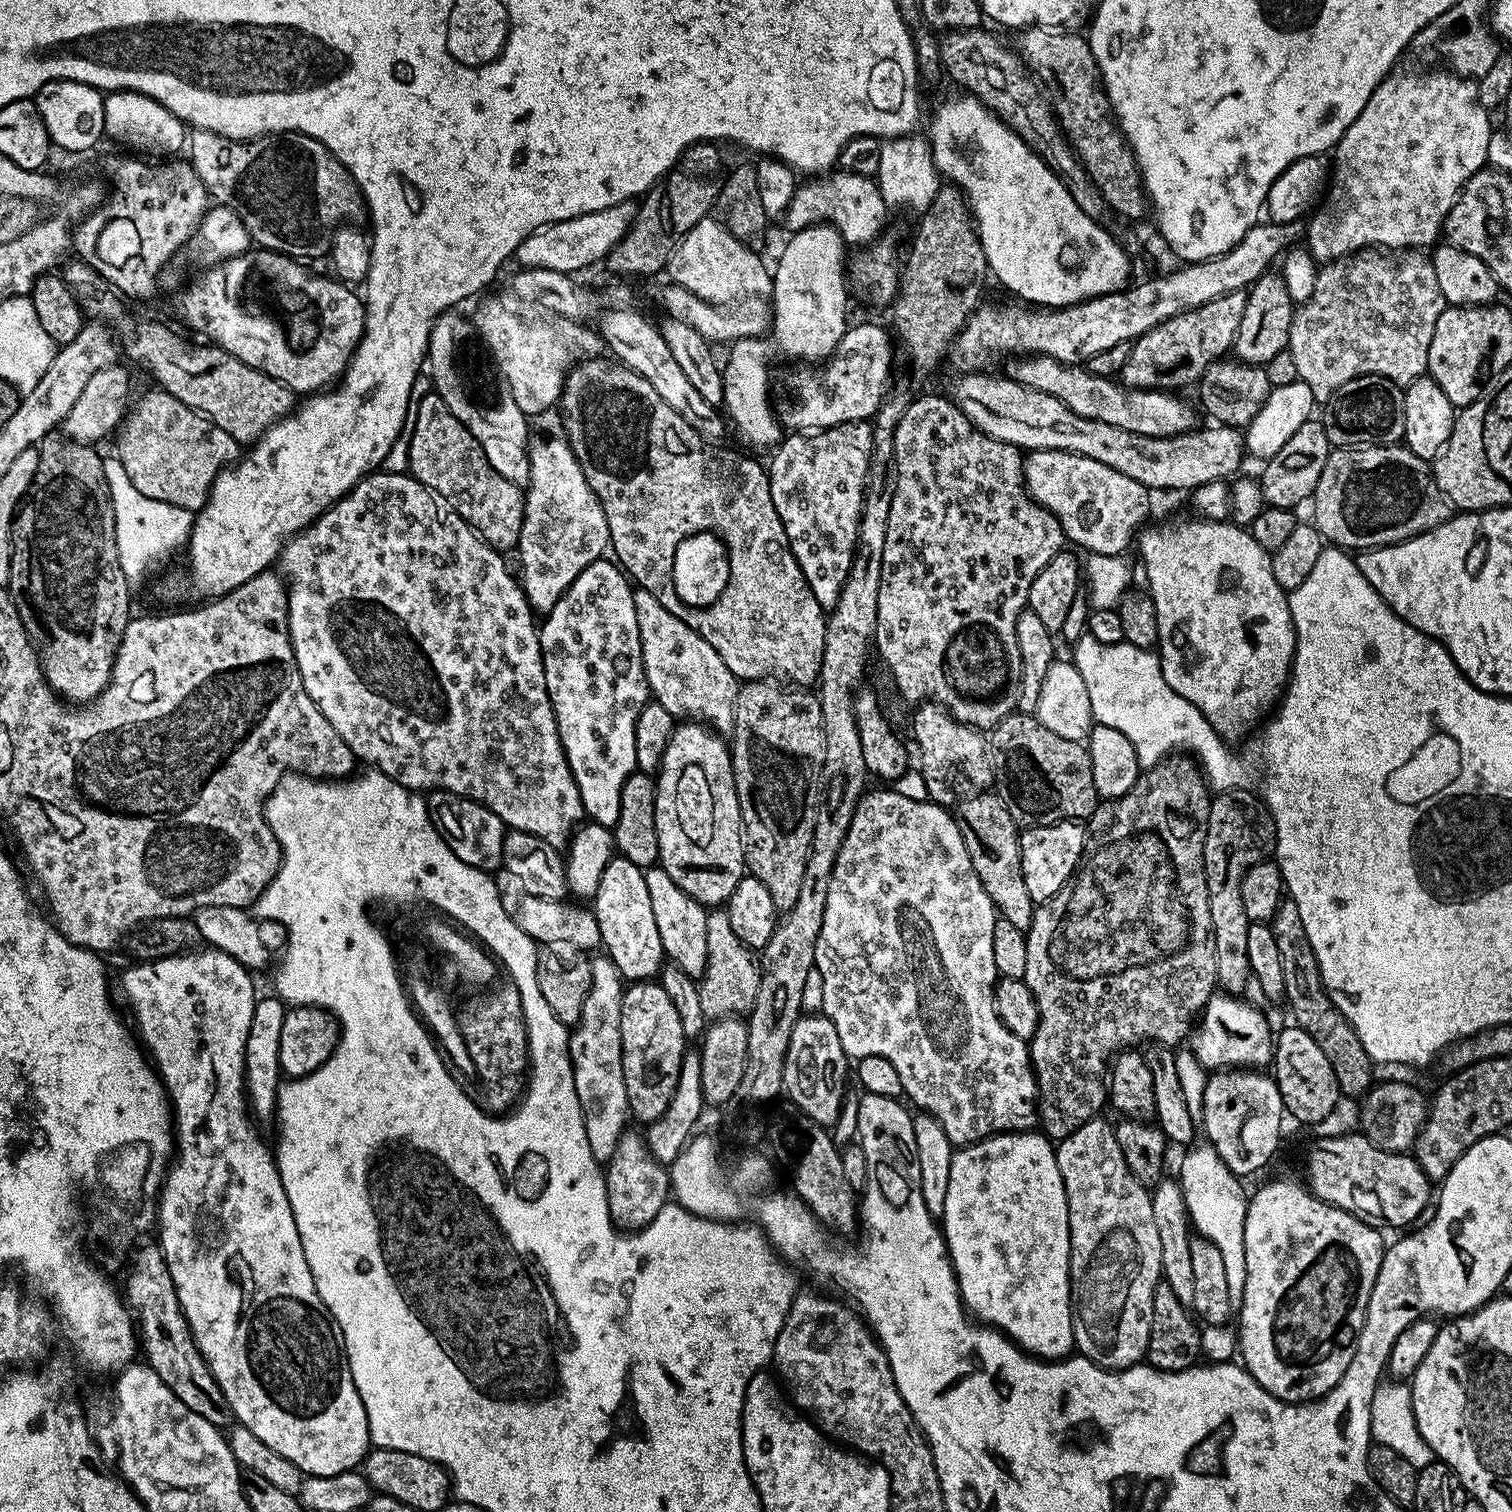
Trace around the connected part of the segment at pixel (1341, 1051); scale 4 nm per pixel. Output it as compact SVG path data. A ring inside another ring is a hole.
M1291 898L1281 899L1276 908L1276 915L1270 921L1274 934L1274 943L1278 945L1278 954L1282 954L1282 978L1286 978L1286 1004L1292 1007L1295 1027L1306 1030L1318 1046L1322 1046L1322 1054L1326 1054L1330 1066L1334 1066L1334 1078L1340 1083L1340 1091L1345 1097L1363 1097L1373 1087L1372 1068L1374 1062L1366 1054L1358 1034L1350 1022L1334 1006L1324 988L1322 974L1318 970L1318 960L1314 958L1314 950L1306 938L1306 926L1302 926L1302 918L1298 918L1298 906L1294 906Z

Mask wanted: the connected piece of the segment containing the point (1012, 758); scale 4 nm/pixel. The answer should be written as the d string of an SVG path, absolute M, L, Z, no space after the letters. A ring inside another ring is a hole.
M1017 710L998 722L990 732L990 759L995 791L1021 829L1063 820L1084 822L1096 811L1098 797L1087 747L1079 740L1061 738L1054 730L1046 730L1035 715Z

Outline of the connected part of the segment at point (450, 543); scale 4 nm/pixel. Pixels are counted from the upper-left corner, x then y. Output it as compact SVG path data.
M373 471L359 480L314 523L291 537L280 551L278 568L288 589L288 637L296 655L302 686L318 710L322 710L326 722L338 730L342 742L350 746L357 761L364 763L365 760L368 766L374 766L375 771L386 774L403 788L411 788L414 792L443 790L467 796L498 814L509 829L534 834L542 838L542 842L550 842L550 846L567 849L573 833L586 815L558 734L556 715L546 690L540 634L537 625L532 625L534 613L524 596L523 587L513 573L513 577L508 573L500 557L503 555L488 545L436 493L403 471L384 471Z

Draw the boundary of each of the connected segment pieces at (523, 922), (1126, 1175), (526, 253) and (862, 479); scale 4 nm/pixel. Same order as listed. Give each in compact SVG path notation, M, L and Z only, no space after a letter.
M503 867L495 873L494 879L496 889L500 892L502 910L506 910L510 922L514 922L514 926L518 926L518 930L522 930L529 938L535 940L537 945L569 944L572 948L581 948L584 952L589 951L588 953L601 947L595 911L588 909L587 912L586 909L579 908L580 904L576 902L568 904L567 899L538 898L534 894L530 894L530 890L526 890L526 886L522 886L522 881L516 875L510 874L510 870Z
M1104 1118L1088 1120L1055 1145L1058 1170L1066 1190L1070 1230L1070 1290L1074 1348L1100 1368L1133 1368L1148 1355L1154 1314L1154 1290L1162 1280L1162 1245L1154 1222L1152 1194L1131 1172L1115 1138L1115 1127Z
M625 202L623 204L615 204L601 212L591 212L590 214L582 214L578 218L566 218L562 222L554 222L542 226L538 230L534 230L534 234L530 234L514 253L515 260L517 259L524 268L540 268L550 269L555 272L566 272L569 274L576 274L576 271L586 268L598 261L600 263L612 252L615 244L618 244L622 237L624 237L634 222L636 217L637 205L632 202Z
M855 420L811 434L788 434L779 441L776 450L772 465L769 463L766 468L774 510L778 510L778 518L782 518L790 550L814 598L818 598L825 610L830 610L838 602L844 579L852 565L852 555L856 553L860 511L864 508L864 485L868 483L868 463L872 457L872 425L867 420Z

